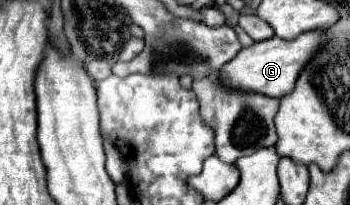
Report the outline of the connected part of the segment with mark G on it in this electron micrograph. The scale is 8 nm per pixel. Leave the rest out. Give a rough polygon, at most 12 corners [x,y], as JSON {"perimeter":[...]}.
{"perimeter":[[328,28],[242,48],[220,68],[230,88],[282,98]]}

